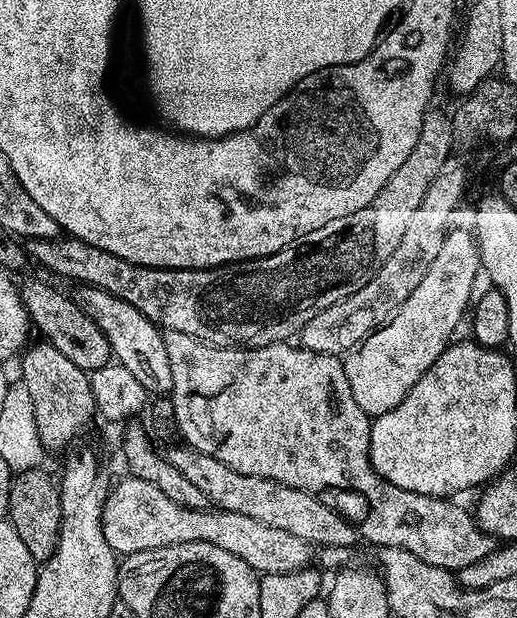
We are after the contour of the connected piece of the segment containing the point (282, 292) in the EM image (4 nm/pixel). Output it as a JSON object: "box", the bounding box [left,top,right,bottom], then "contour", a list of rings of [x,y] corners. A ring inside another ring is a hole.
{"box":[24,109,454,347],"contour":[[[436,109],[426,111],[423,125],[419,129],[419,141],[415,141],[415,149],[411,149],[407,161],[403,161],[403,165],[399,165],[399,169],[391,173],[387,185],[379,189],[369,207],[343,217],[340,226],[330,230],[321,237],[326,239],[321,239],[318,243],[298,241],[291,247],[285,247],[261,259],[225,263],[222,267],[144,267],[123,257],[115,257],[115,253],[107,253],[107,249],[99,249],[87,241],[72,237],[62,238],[58,243],[48,239],[30,239],[24,244],[24,249],[30,260],[38,259],[49,271],[56,269],[58,255],[63,274],[77,279],[73,281],[78,284],[98,287],[127,301],[127,305],[135,305],[135,309],[139,309],[143,317],[147,317],[165,331],[187,333],[205,343],[213,343],[216,347],[266,347],[272,343],[292,340],[317,313],[323,313],[328,306],[351,297],[379,273],[384,262],[398,248],[428,187],[450,162],[449,149],[453,149],[454,145],[450,116]]]}

